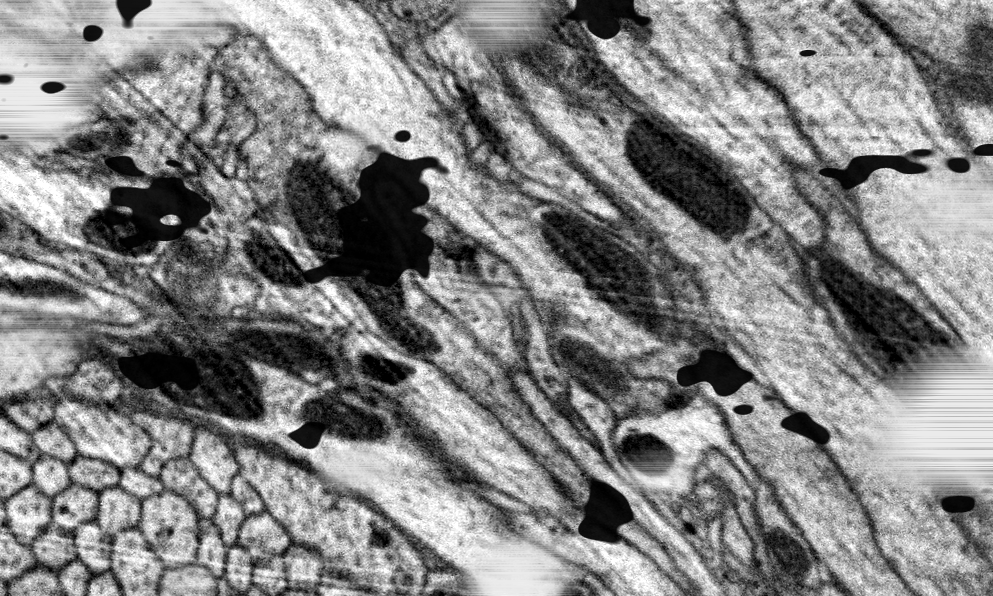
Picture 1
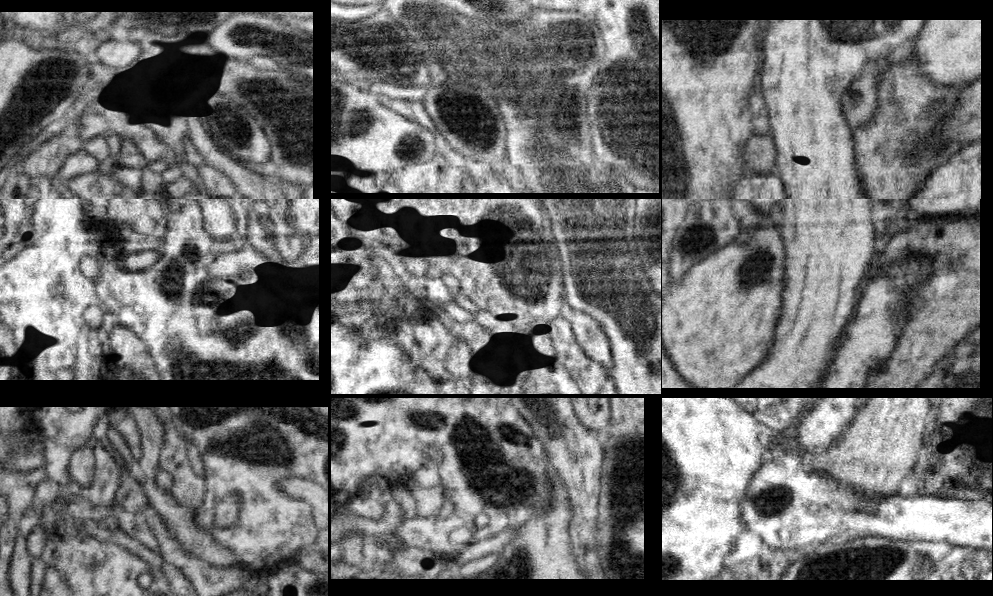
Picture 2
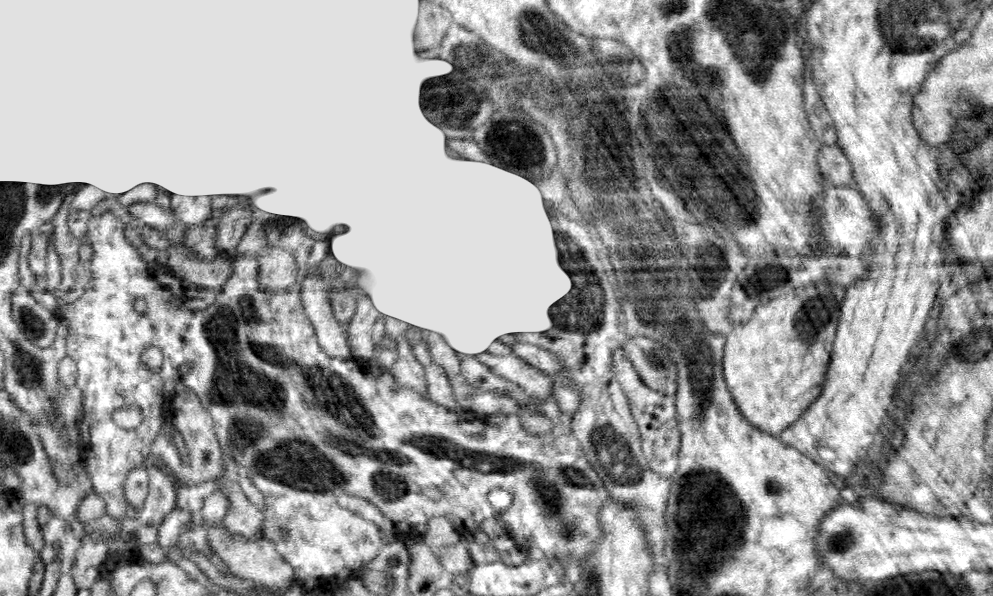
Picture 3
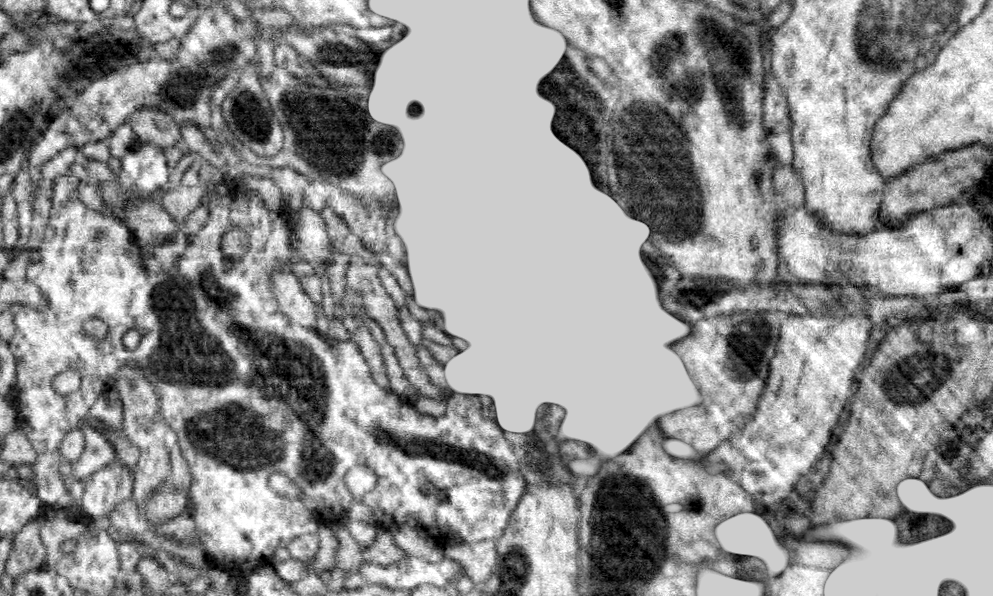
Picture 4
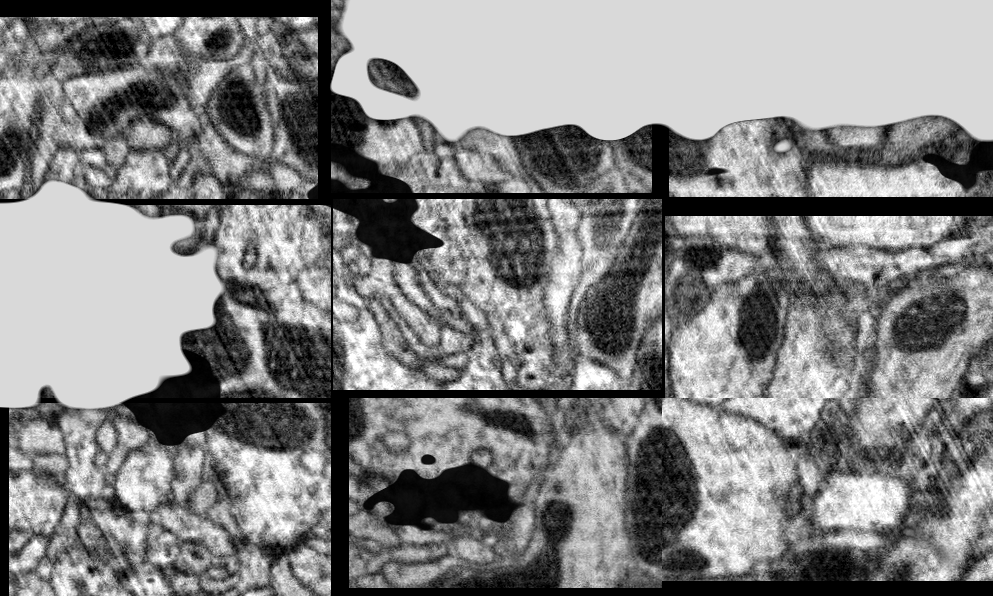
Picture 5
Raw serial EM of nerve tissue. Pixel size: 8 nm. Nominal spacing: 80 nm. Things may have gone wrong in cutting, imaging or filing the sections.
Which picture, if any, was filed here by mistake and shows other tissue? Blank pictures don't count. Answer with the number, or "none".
1

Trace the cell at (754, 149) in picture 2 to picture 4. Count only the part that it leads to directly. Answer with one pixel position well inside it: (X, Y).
(788, 183)

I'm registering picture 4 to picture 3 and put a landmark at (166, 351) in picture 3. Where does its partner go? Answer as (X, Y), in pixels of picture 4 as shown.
(112, 319)

